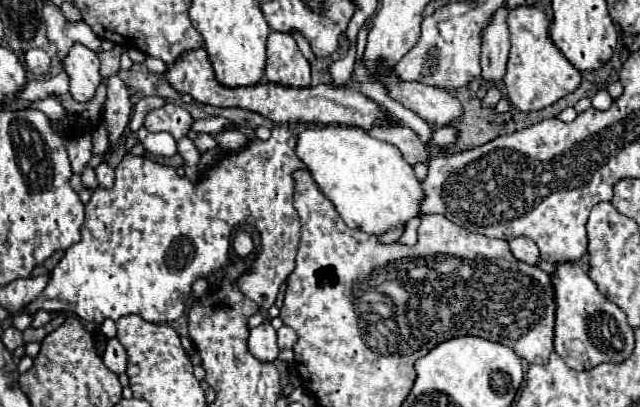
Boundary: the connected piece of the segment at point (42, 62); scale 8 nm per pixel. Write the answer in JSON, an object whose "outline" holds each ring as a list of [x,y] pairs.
{"outline":[[[35,48],[35,50],[25,52],[25,66],[27,66],[29,72],[33,72],[37,76],[41,76],[41,74],[45,74],[49,70],[49,62],[51,60],[49,60],[49,54],[45,50]]]}

